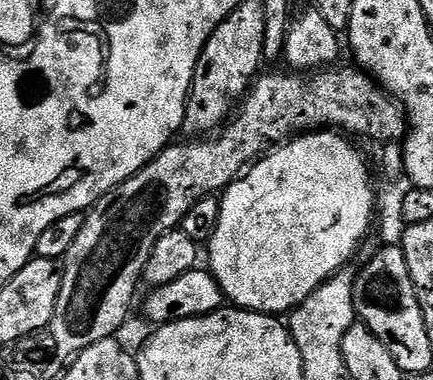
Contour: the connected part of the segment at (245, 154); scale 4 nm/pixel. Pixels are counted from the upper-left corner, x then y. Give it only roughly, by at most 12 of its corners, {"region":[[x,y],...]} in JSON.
{"region":[[358,66],[260,74],[222,127],[168,145],[86,212],[49,328],[120,334],[153,245],[268,145],[402,144]]}

